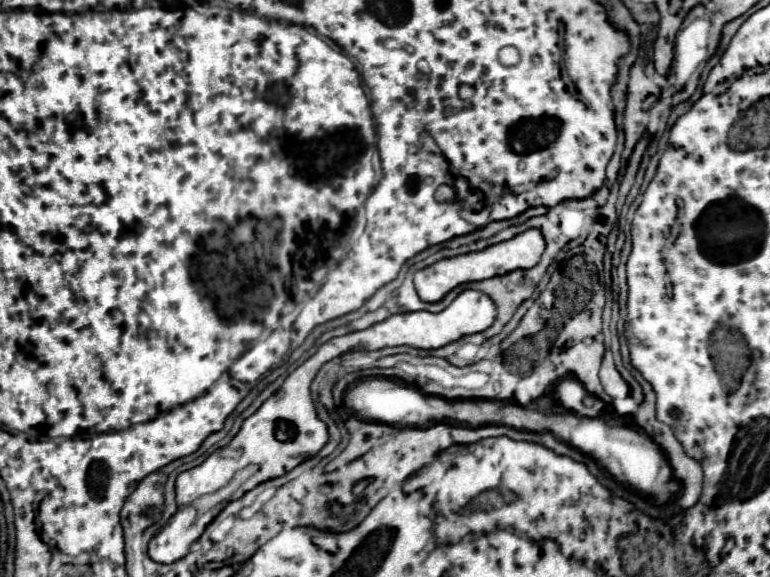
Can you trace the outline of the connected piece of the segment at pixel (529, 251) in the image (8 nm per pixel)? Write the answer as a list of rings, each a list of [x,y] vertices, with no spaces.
[[[527,229],[525,233],[519,233],[513,239],[491,245],[483,251],[467,253],[467,255],[459,255],[459,257],[451,257],[451,259],[441,259],[441,261],[417,271],[415,273],[415,289],[421,297],[421,301],[435,303],[435,301],[441,301],[453,287],[457,287],[461,283],[483,281],[483,279],[489,279],[495,275],[511,273],[515,269],[531,269],[539,263],[539,257],[543,255],[543,251],[545,251],[545,241],[543,241],[541,231]]]

